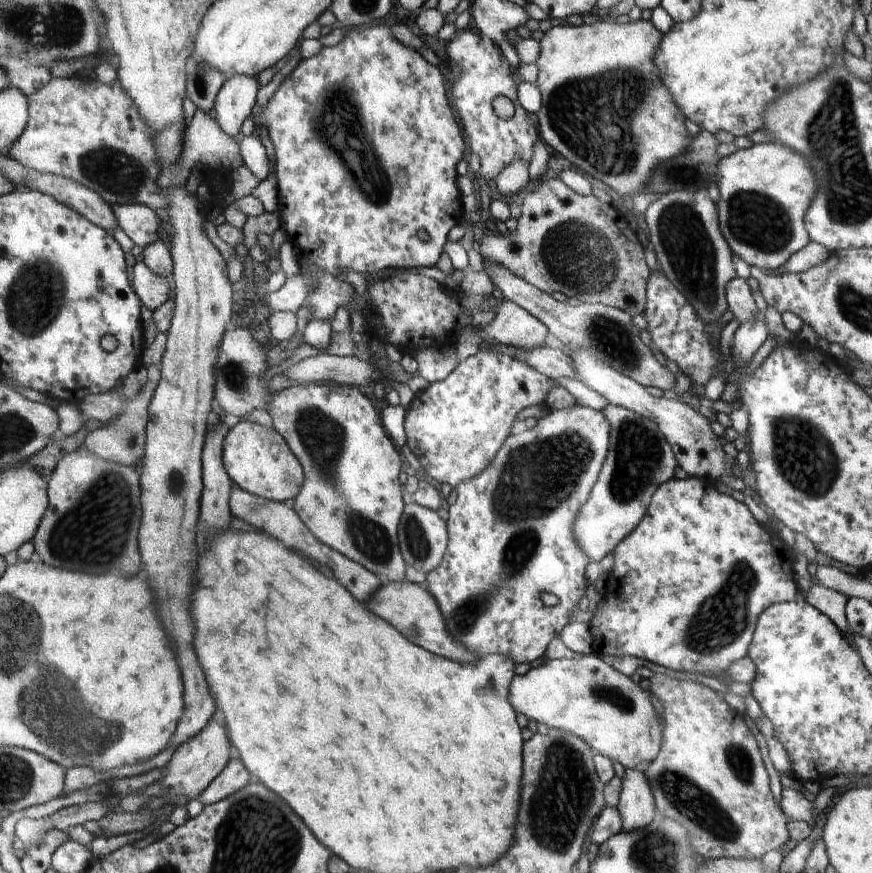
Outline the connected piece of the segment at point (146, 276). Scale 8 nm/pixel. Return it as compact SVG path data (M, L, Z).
M143 262L136 263L133 285L141 303L153 314L169 300L170 288L164 277L154 274L154 271Z

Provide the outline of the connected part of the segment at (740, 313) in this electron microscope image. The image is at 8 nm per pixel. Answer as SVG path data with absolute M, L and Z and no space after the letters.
M741 277L733 279L727 285L726 295L728 295L728 305L733 318L736 318L740 324L751 323L763 315L758 310L756 303L754 303L746 279Z

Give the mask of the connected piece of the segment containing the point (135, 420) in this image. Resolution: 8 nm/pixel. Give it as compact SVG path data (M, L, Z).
M149 365L145 368L147 373L146 382L140 387L139 393L136 396L127 398L127 408L125 411L121 415L118 415L116 420L114 420L109 426L94 430L92 434L85 437L83 446L94 454L100 455L100 458L115 463L122 463L129 467L141 463L141 459L145 453L147 439L147 408L161 377L159 366Z

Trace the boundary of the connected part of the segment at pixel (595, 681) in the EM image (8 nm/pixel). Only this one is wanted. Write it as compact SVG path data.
M580 655L561 660L548 659L542 666L533 667L525 675L514 677L509 698L515 710L525 714L528 720L542 722L549 729L579 736L596 749L598 754L607 756L614 762L620 762L624 768L650 764L662 750L663 732L660 730L660 720L652 706L648 690L642 690L629 676L624 676L608 664L604 664L597 655Z

